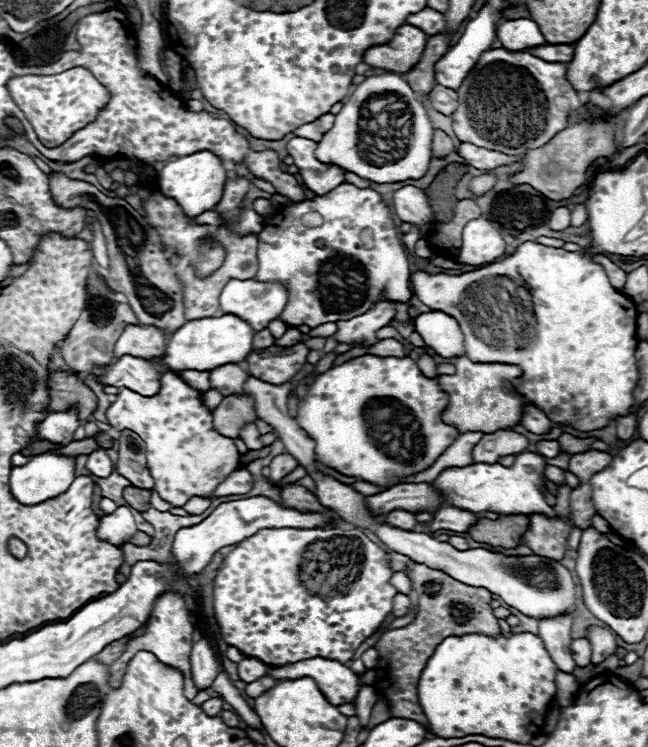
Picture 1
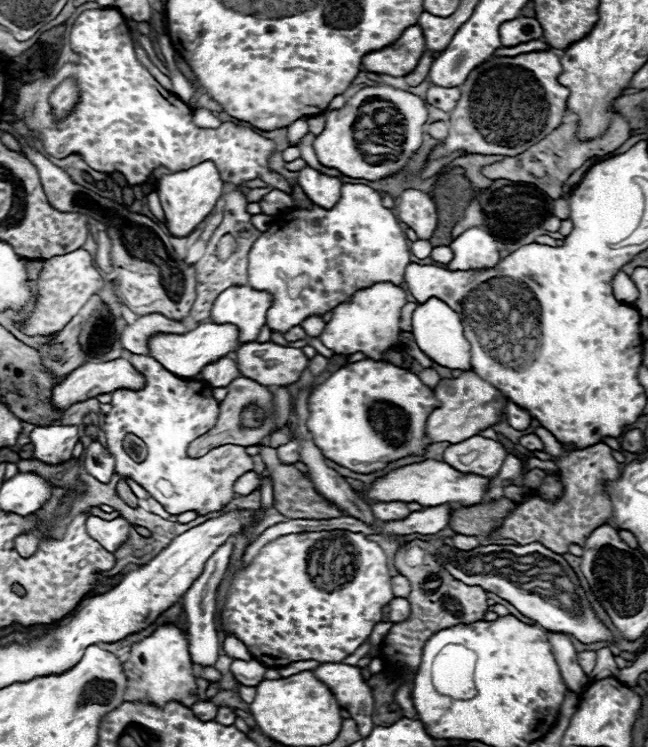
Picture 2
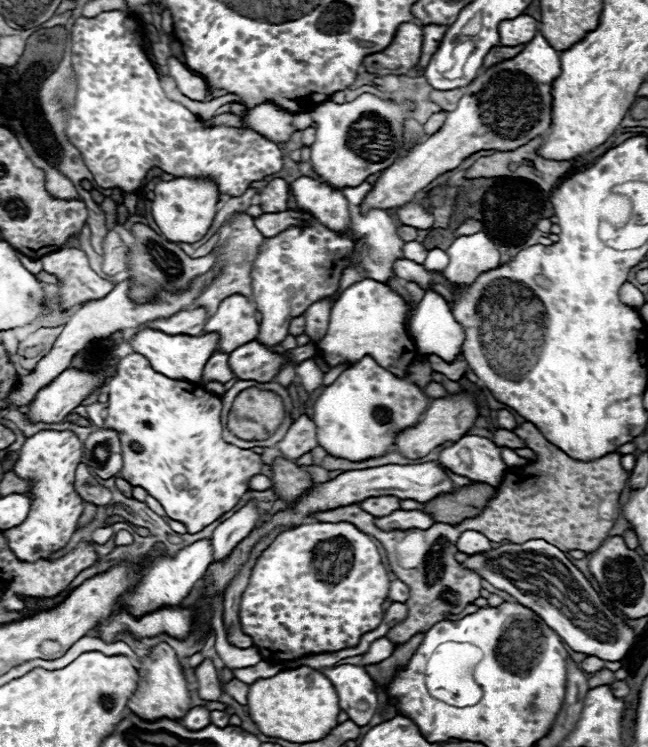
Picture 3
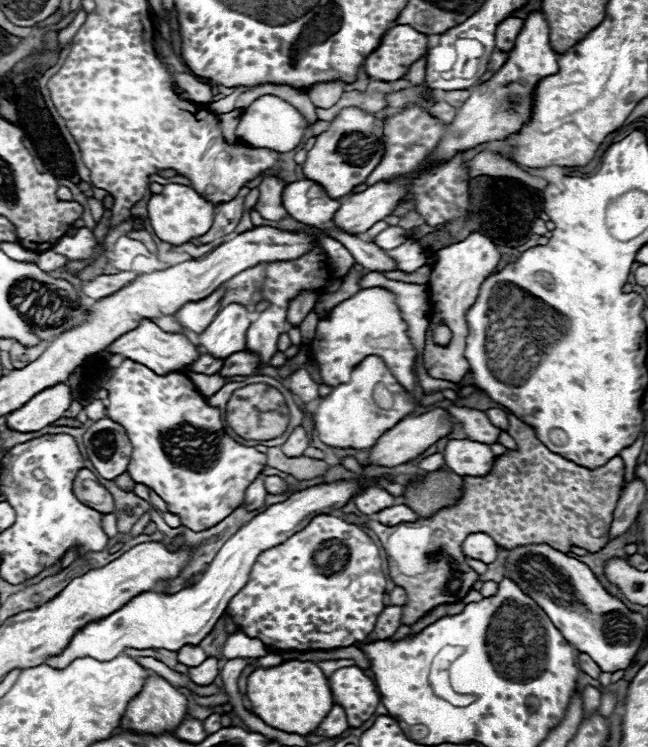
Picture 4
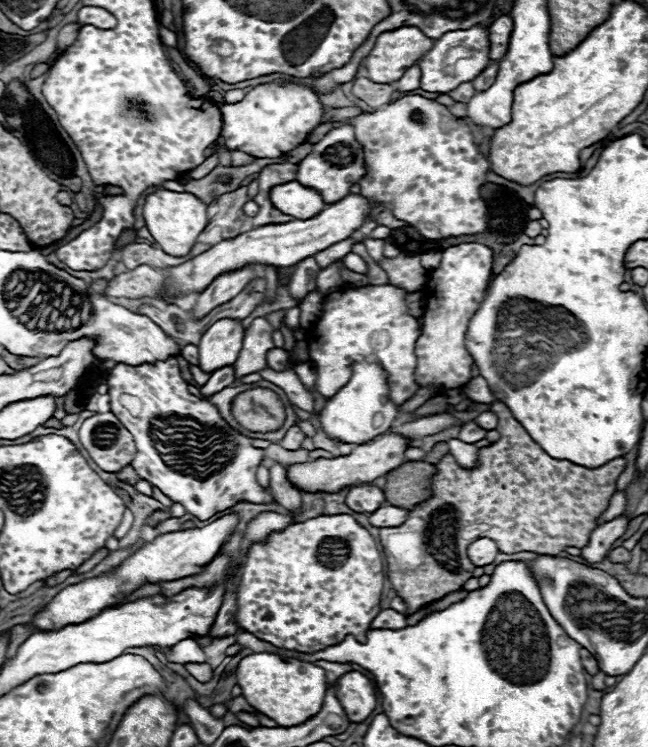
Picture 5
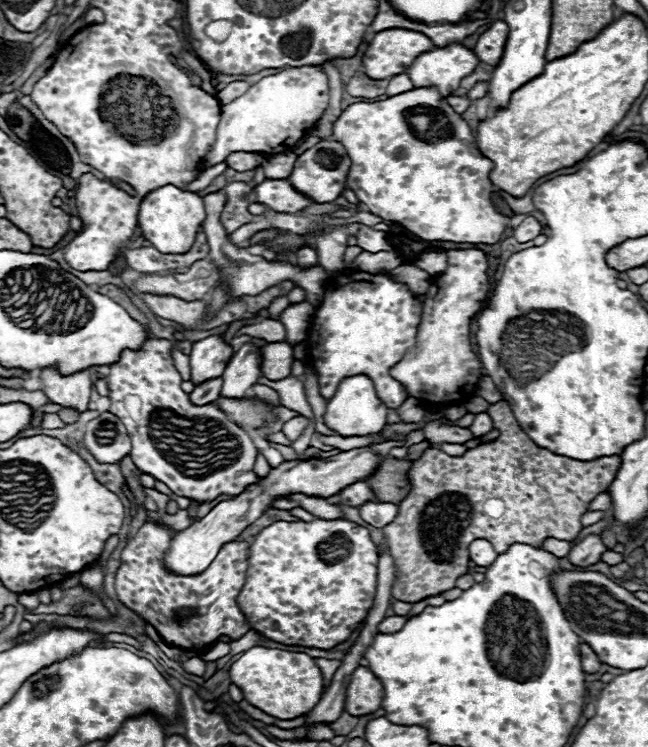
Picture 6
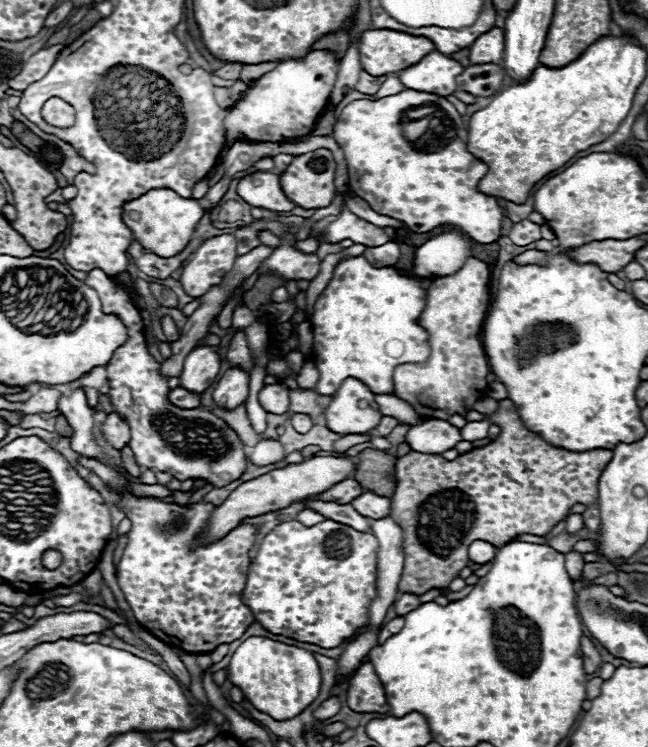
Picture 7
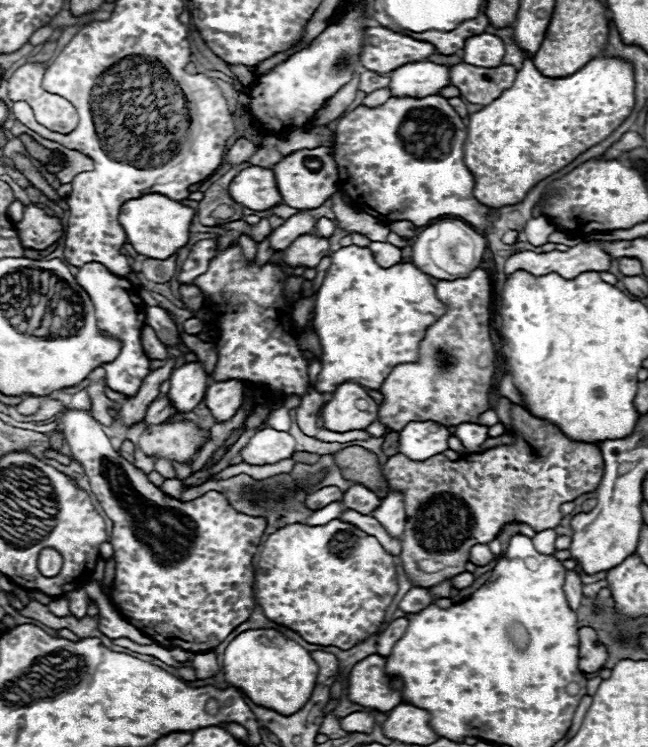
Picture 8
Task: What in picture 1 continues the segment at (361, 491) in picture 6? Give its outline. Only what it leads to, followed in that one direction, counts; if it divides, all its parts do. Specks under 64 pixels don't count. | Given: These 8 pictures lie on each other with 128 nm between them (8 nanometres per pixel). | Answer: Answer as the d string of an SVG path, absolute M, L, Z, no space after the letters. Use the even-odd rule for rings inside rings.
M392 510L384 518L386 518L386 522L390 526L400 526L402 530L414 530L414 526L418 524L416 518L414 518L414 514L406 512L406 510Z

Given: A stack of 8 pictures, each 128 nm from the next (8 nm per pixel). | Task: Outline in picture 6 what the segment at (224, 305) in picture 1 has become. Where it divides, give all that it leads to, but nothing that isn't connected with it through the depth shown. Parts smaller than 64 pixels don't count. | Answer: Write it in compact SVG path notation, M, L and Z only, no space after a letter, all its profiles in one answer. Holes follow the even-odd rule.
M208 336L194 342L190 352L190 382L196 384L220 378L230 358L232 348L220 336Z

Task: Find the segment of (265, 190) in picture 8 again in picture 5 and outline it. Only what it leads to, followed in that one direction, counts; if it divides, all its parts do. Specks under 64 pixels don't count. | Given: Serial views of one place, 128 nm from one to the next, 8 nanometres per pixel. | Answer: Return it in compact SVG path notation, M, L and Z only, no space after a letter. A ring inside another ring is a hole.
M296 180L272 186L270 202L280 212L290 214L294 218L312 218L312 214L318 214L326 206L316 190L306 188Z

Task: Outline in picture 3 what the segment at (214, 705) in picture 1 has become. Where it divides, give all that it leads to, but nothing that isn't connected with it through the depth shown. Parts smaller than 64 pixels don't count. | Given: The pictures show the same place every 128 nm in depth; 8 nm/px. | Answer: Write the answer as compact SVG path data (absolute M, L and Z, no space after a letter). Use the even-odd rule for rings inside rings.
M196 706L192 708L184 718L182 718L182 726L186 726L188 730L202 730L210 724L210 710L206 710L204 706Z

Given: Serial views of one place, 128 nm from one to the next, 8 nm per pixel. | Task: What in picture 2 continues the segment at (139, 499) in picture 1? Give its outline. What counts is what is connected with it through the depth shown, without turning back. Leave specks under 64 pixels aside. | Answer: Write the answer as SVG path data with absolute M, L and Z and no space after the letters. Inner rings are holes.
M120 480L120 482L118 482L116 492L118 492L118 496L120 496L128 506L138 506L138 498L132 494L130 486L126 484L126 480Z

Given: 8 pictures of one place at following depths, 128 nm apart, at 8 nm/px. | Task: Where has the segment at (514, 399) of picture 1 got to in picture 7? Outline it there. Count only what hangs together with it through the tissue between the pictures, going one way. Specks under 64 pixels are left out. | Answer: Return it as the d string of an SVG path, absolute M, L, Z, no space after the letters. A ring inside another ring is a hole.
M324 456L324 458L310 458L302 464L288 464L280 470L272 470L264 476L258 476L254 480L248 480L244 484L240 484L224 504L216 506L212 520L210 520L210 528L208 534L212 540L222 538L228 530L232 530L240 520L244 520L246 516L258 516L258 514L266 514L272 510L280 510L290 506L292 502L310 498L314 494L320 494L320 490L328 490L328 486L334 486L336 482L346 480L352 472L354 472L356 462L352 458L334 458L334 456Z

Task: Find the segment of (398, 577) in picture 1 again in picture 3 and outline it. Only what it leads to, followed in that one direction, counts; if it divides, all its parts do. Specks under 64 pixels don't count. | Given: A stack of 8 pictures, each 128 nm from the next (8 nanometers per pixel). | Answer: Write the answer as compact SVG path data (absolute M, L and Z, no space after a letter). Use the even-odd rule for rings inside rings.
M394 580L394 582L390 584L388 598L390 598L392 602L406 602L406 600L408 600L408 586L406 586L404 582L400 582L400 580Z

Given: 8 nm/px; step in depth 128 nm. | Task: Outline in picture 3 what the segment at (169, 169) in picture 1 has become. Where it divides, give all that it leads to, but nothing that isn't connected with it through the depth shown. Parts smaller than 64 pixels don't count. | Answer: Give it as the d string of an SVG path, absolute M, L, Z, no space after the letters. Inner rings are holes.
M180 176L170 182L156 184L154 194L156 196L152 200L152 218L160 228L162 236L168 238L170 242L196 242L212 226L212 220L216 216L216 204L218 204L218 188L214 182Z

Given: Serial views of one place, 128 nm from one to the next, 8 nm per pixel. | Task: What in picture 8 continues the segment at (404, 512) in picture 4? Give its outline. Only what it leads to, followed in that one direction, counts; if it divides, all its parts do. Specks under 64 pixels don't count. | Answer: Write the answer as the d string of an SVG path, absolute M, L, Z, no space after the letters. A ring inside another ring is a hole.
M352 484L344 492L342 502L344 502L344 508L348 508L348 510L356 510L360 514L370 514L380 504L380 498L372 490L368 490L366 486Z

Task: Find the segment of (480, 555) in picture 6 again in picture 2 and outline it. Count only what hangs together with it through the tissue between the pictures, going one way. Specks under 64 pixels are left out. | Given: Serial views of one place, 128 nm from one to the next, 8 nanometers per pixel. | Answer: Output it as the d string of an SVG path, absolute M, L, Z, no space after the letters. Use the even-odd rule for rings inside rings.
M456 534L456 536L452 538L452 542L454 542L454 546L456 546L458 550L472 550L472 548L480 546L478 536L466 536L466 534Z

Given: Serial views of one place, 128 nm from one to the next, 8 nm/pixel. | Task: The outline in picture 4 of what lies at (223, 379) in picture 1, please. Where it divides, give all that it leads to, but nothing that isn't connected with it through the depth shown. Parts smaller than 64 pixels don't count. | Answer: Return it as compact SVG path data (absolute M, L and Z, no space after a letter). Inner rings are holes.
M200 354L200 356L194 360L192 370L194 370L194 372L200 372L200 374L216 374L216 372L220 372L220 366L222 366L222 364L224 364L222 360L212 358L210 354Z

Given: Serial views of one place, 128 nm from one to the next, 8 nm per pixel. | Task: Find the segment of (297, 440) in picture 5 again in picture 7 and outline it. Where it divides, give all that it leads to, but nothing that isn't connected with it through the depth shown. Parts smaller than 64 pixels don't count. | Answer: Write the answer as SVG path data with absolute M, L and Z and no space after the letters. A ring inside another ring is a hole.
M294 414L292 416L292 426L294 426L296 432L306 434L314 424L312 424L312 418L308 414Z

